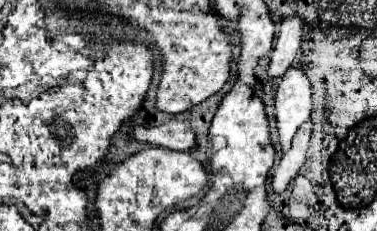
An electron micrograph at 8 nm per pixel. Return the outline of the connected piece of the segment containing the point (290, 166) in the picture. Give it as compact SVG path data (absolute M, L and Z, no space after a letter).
M307 120L295 134L291 150L287 150L279 162L279 166L273 172L273 190L277 194L285 192L285 188L291 184L291 180L297 176L299 168L303 166L303 162L307 160L307 146L309 146L309 138L311 138L311 130L313 130L313 122Z

